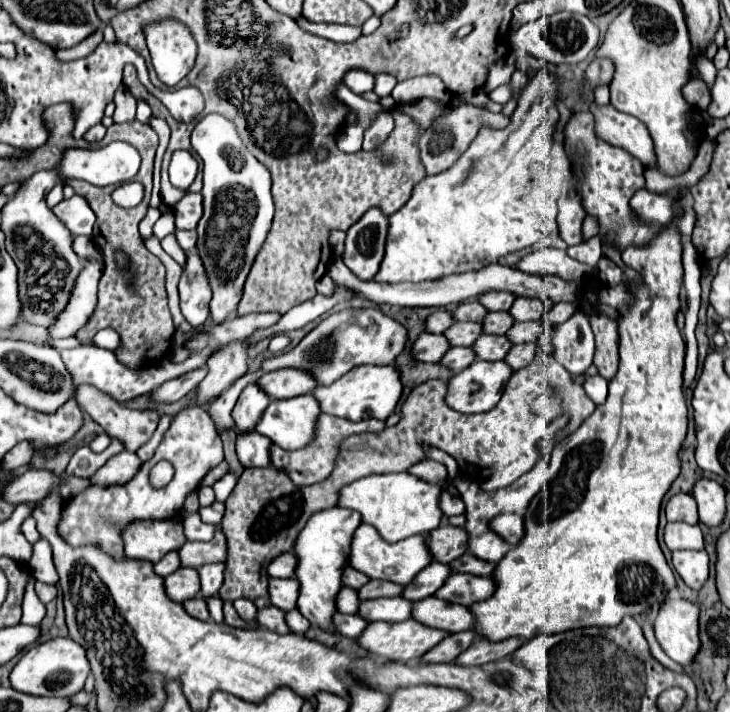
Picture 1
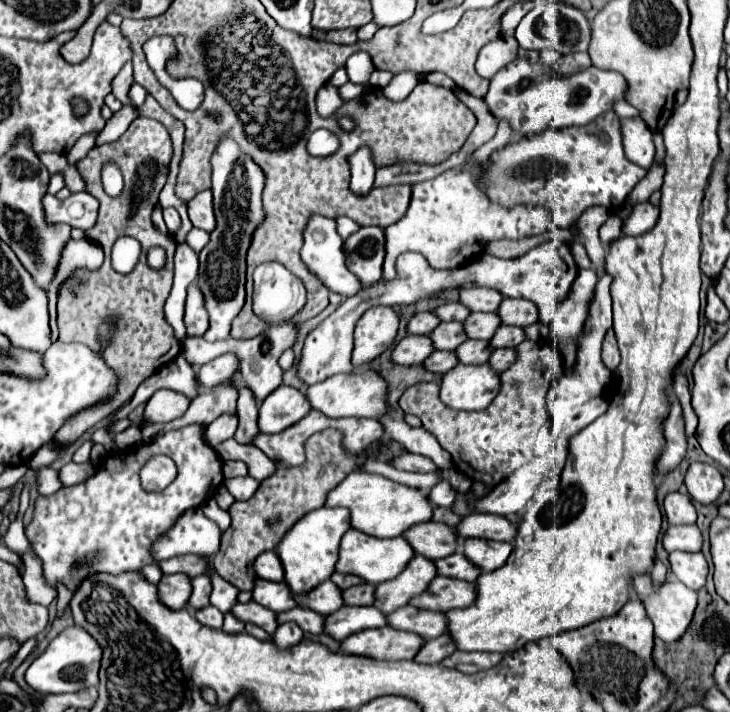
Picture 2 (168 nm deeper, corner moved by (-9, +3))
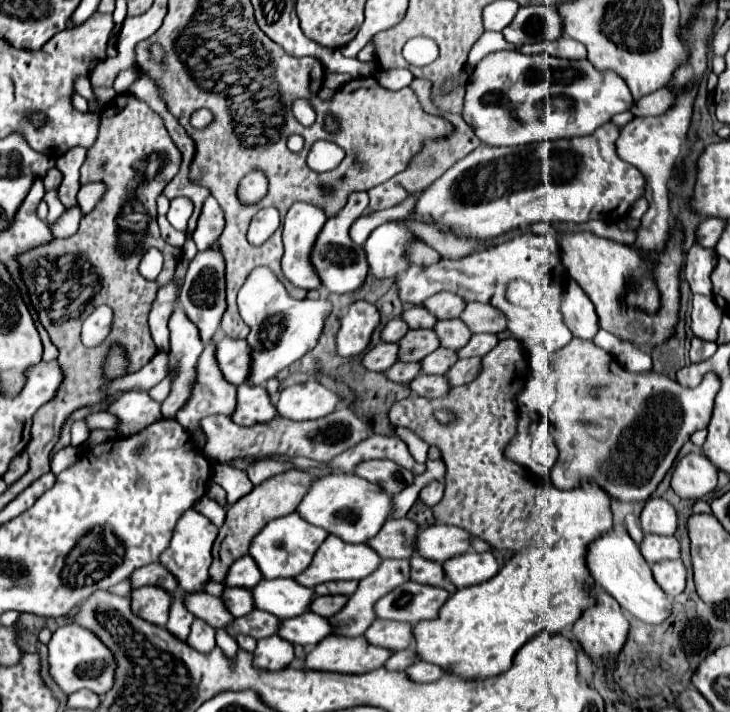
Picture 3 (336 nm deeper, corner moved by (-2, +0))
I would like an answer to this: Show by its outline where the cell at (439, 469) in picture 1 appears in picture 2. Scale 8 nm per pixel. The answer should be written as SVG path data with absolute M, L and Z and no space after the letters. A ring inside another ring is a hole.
M410 452L394 456L394 460L390 460L390 466L398 470L406 470L406 472L434 472L436 470L436 464L430 458L410 454Z

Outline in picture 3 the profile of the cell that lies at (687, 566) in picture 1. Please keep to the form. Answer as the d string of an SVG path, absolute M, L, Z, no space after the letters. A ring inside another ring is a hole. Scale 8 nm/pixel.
M681 559L675 561L659 561L655 565L651 565L653 577L655 581L663 587L663 591L669 597L677 597L679 593L685 591L685 583L687 583L687 569L683 565Z

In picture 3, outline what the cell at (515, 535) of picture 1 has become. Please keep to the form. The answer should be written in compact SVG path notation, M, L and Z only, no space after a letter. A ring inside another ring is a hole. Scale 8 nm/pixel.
M435 523L433 527L421 531L417 537L419 555L425 559L433 559L437 563L443 563L451 557L469 551L471 543L473 535L469 531L443 523Z

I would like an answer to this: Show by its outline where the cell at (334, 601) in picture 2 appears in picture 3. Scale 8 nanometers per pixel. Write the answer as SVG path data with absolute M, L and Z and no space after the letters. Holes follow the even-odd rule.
M263 579L253 587L253 599L255 607L273 613L279 619L291 619L309 611L315 593L309 587L299 585L295 579Z

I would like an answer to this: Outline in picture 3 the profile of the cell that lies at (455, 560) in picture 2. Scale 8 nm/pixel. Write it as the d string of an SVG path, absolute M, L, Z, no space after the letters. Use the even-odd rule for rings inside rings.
M421 555L411 557L411 579L419 583L427 583L427 585L445 587L449 593L457 591L453 583L447 583L447 579L443 579L443 565L431 559L421 559Z

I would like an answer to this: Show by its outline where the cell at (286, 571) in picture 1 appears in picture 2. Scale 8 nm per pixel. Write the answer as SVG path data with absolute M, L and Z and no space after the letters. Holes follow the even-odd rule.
M262 552L254 560L254 574L256 574L256 578L262 578L262 580L284 582L284 572L282 572L282 564L278 560L278 554L276 552Z

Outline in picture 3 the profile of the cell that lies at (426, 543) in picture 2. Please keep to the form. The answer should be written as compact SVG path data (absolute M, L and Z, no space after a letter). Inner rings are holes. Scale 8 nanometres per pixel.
M407 517L403 519L391 519L389 523L383 525L383 529L367 541L369 547L375 547L375 551L381 557L395 557L395 559L411 559L417 549L415 549L415 539L417 539L417 529L419 525Z

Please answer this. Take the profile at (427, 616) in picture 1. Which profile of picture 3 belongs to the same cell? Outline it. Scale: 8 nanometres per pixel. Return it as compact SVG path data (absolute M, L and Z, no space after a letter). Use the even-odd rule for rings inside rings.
M375 619L371 627L365 631L365 637L369 643L391 651L407 649L415 641L411 623L395 623L389 619Z

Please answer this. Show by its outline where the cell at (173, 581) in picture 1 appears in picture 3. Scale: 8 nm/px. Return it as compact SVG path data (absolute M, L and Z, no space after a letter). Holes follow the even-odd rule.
M139 587L131 593L133 613L149 623L163 627L169 619L171 595L167 591L159 591L159 587Z

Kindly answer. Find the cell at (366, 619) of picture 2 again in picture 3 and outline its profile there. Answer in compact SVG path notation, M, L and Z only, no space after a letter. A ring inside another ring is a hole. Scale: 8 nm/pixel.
M307 611L299 617L281 621L281 629L279 629L279 637L287 639L293 645L299 643L309 649L315 647L321 639L325 639L329 635L333 635L331 621L323 619L321 615L315 615L313 611Z

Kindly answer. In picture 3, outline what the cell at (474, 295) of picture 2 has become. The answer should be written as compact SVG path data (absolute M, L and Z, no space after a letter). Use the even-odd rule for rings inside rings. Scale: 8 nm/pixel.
M437 293L431 299L423 303L431 313L437 315L437 319L455 319L463 313L463 307L467 305L465 299L459 299L459 295L451 293Z

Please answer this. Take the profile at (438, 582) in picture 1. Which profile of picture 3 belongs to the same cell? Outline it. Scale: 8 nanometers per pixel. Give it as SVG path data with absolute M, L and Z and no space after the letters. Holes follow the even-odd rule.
M385 559L375 573L371 573L369 577L359 581L355 595L351 595L347 605L337 615L331 617L335 635L349 635L349 637L363 635L363 631L367 631L367 627L375 621L375 603L383 595L387 595L387 591L393 591L395 587L399 587L399 583L407 583L409 579L411 579L411 565L407 559Z

